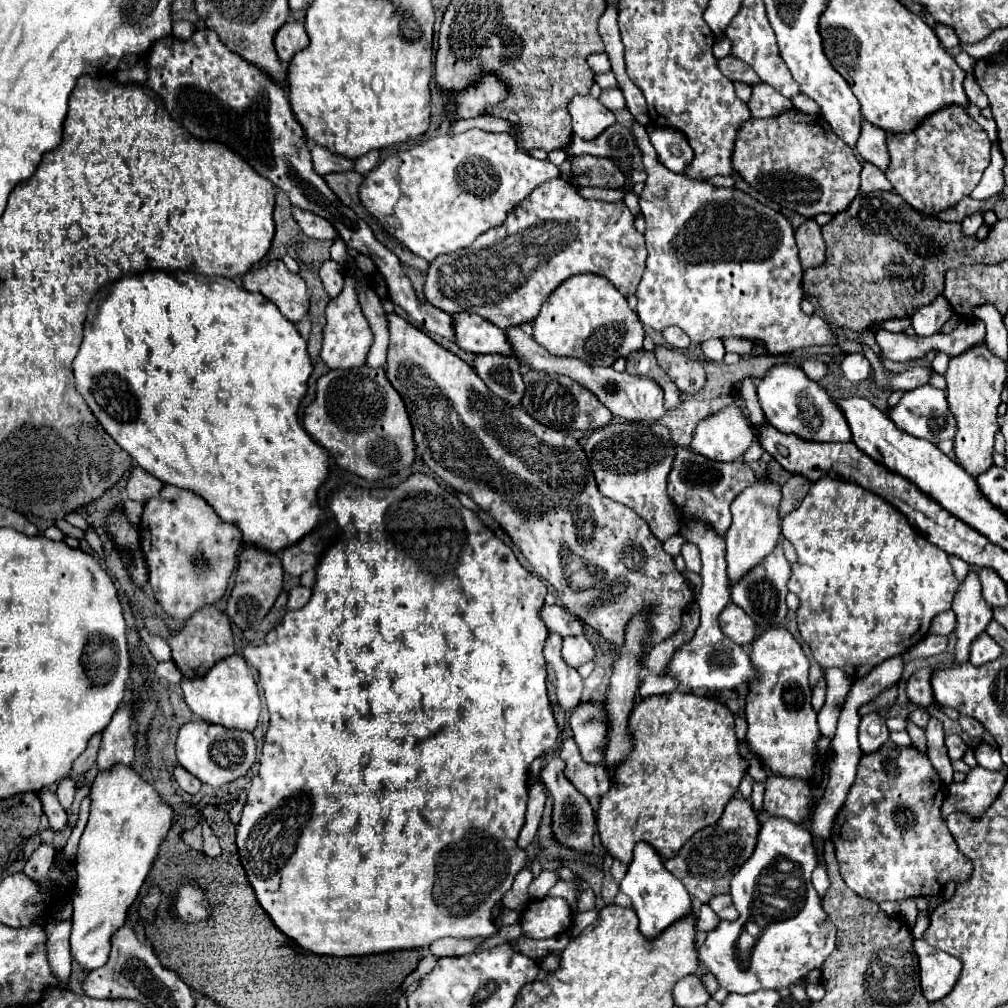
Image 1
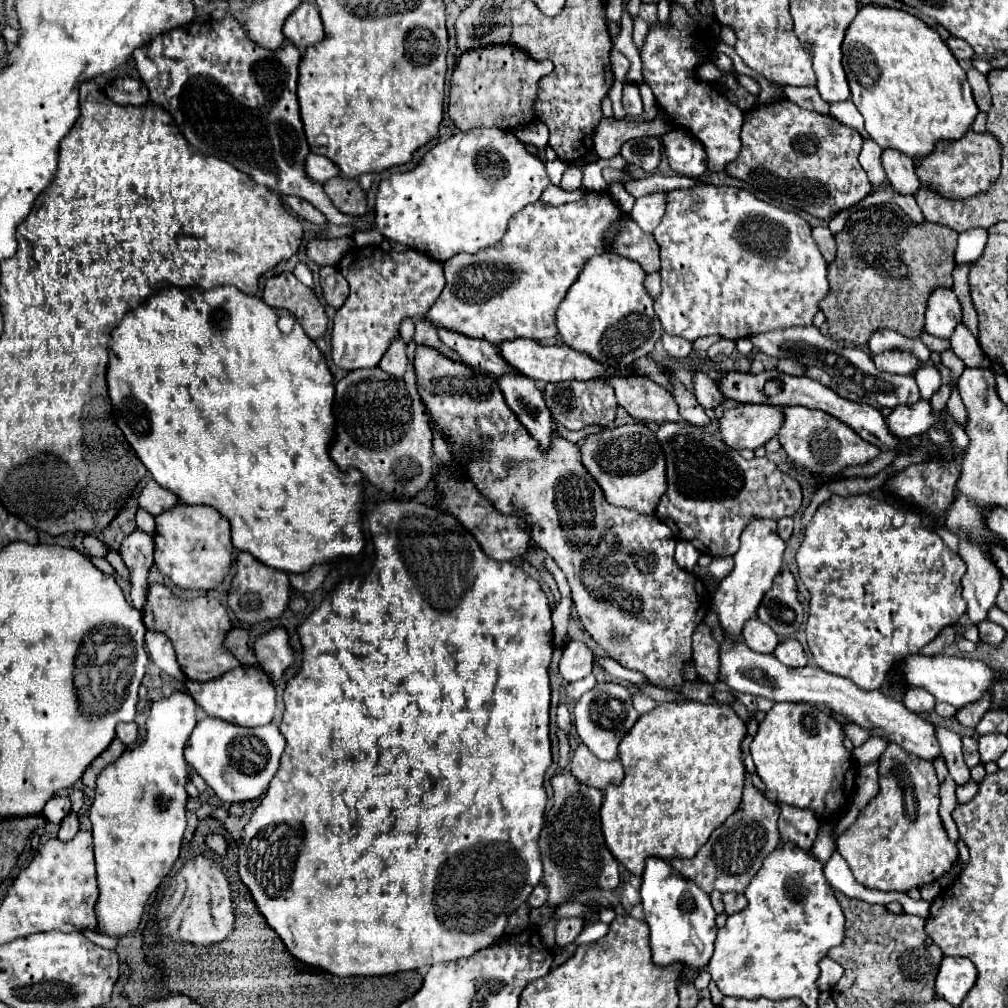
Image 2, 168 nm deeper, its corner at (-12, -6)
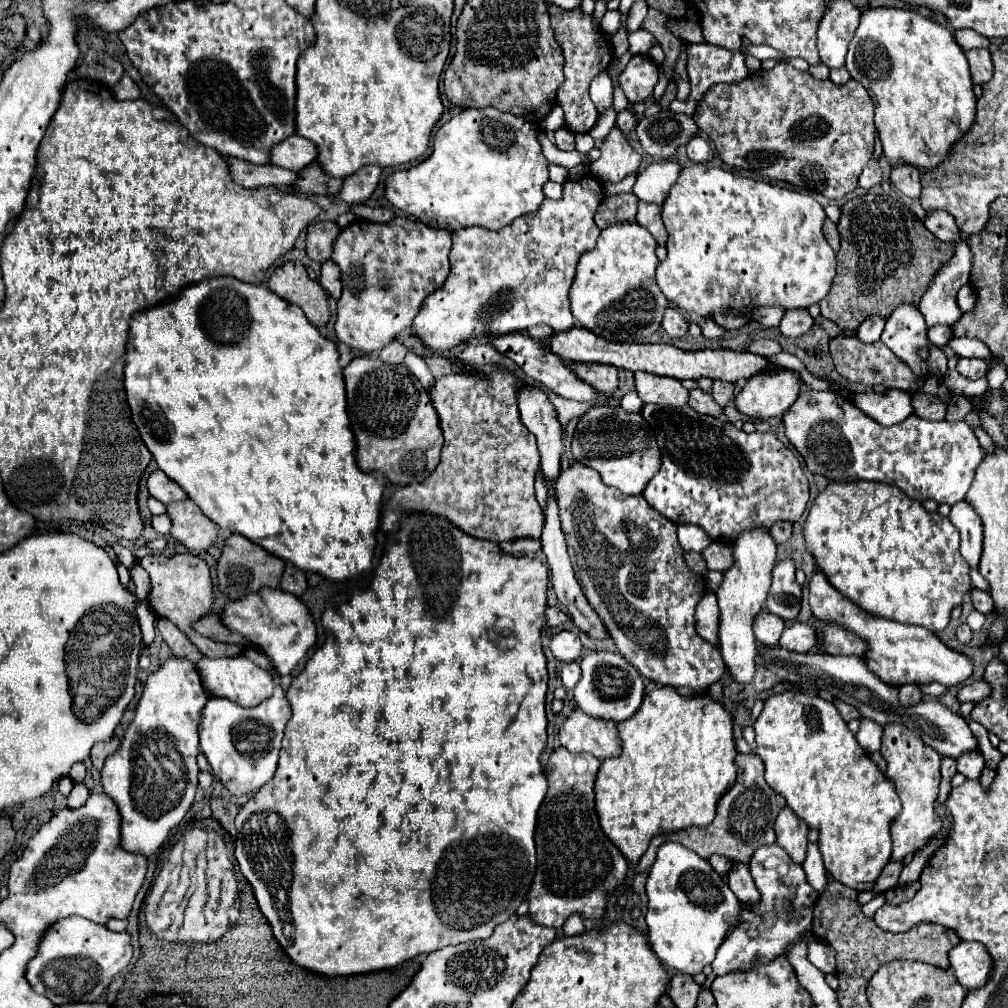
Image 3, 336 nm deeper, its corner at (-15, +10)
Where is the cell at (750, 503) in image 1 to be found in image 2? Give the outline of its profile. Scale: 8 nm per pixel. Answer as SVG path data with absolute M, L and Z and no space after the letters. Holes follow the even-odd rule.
M754 518L748 522L740 536L740 550L734 554L734 570L722 580L720 588L712 596L712 610L718 614L726 634L738 638L748 618L756 616L756 608L762 596L772 588L774 576L780 572L786 542L778 536L778 522L768 518Z

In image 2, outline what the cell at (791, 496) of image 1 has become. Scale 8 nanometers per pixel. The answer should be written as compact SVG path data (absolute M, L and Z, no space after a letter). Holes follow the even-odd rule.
M792 516L778 520L778 534L780 534L786 542L788 542L790 536L792 536L792 526L794 526L794 518L792 518Z

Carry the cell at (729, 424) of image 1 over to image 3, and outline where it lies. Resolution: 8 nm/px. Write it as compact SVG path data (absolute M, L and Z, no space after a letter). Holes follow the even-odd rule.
M771 368L751 376L739 392L735 404L747 416L783 416L783 412L787 412L787 408L797 400L799 388L801 376L795 370Z

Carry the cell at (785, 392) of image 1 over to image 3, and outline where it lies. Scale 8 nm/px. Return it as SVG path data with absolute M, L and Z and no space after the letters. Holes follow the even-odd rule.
M817 390L801 392L799 398L793 402L793 406L785 412L783 424L789 442L803 456L809 472L825 476L835 482L875 480L875 482L895 484L907 496L919 502L931 498L937 504L953 506L955 502L963 500L973 482L975 470L985 456L983 448L979 446L979 440L975 438L975 432L965 422L947 422L947 420L931 422L913 414L905 422L887 428L863 416L859 408L855 408L849 400L845 400L835 392L817 392Z

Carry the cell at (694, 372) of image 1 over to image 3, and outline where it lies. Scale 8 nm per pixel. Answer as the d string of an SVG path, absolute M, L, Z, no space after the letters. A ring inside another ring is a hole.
M715 380L713 388L711 388L711 396L719 406L727 406L733 400L733 392L735 392L735 384L723 382L723 380Z

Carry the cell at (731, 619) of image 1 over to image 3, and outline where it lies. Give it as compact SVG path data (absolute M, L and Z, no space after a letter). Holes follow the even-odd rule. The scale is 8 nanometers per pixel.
M763 610L755 618L753 630L755 630L755 636L757 636L759 644L769 646L769 648L775 648L777 642L779 642L779 638L781 638L781 632L785 630L785 622L779 616Z

